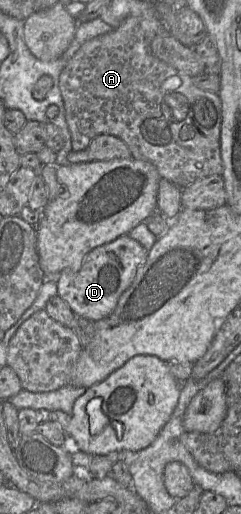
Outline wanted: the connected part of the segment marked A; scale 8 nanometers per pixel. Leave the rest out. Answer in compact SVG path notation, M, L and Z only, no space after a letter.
M156 18L125 19L119 27L86 41L76 51L60 74L59 88L73 151L85 150L98 135L114 135L126 143L134 159L152 163L162 178L183 189L201 178L223 174L220 150L221 100L217 93L196 87L191 76L151 53L153 38L167 31Z

